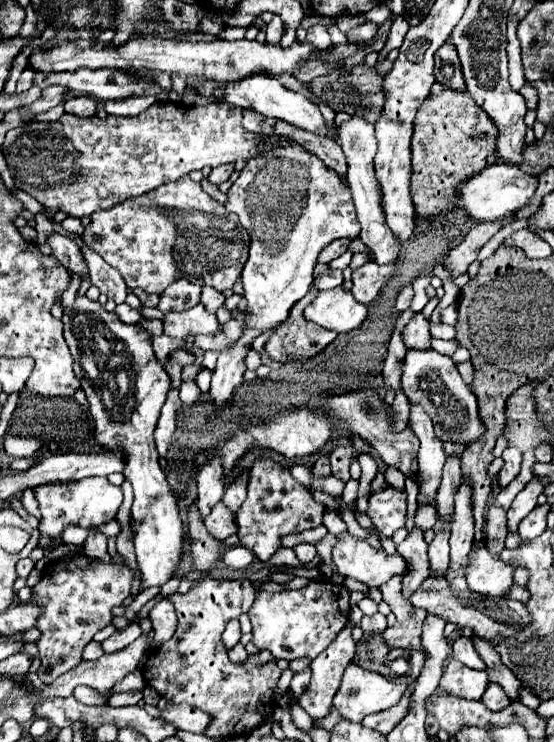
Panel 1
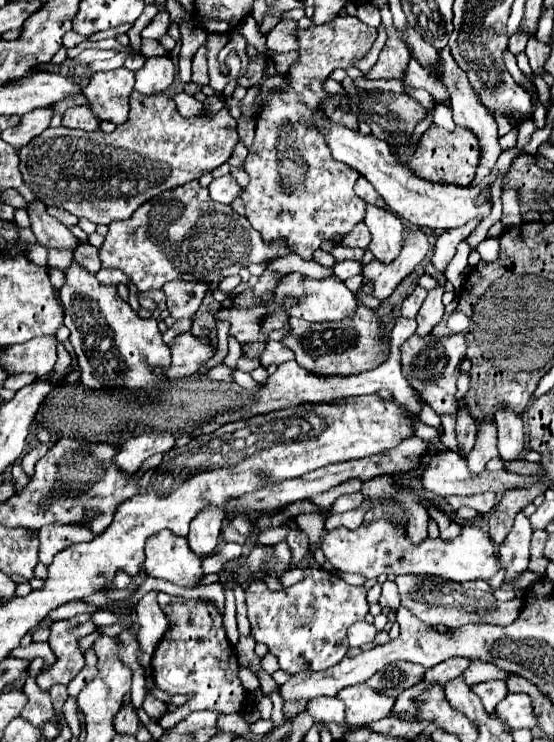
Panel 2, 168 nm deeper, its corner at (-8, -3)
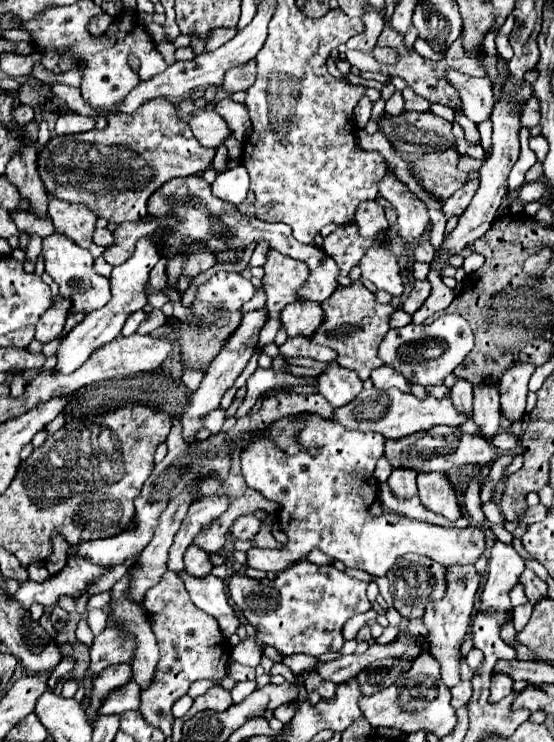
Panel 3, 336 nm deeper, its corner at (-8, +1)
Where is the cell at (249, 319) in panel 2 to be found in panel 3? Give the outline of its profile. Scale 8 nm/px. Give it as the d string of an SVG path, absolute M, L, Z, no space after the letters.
M315 302L287 304L281 312L281 322L287 328L287 336L313 336L315 328L323 322L323 308Z

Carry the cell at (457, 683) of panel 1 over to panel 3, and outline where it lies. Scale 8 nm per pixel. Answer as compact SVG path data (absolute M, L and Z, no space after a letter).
M495 674L491 680L491 700L501 700L513 692L513 678L509 674Z

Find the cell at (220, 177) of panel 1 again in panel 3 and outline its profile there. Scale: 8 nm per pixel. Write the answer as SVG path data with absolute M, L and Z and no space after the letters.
M239 164L229 172L221 172L213 182L213 196L233 206L239 206L245 200L247 192L249 192L249 176L243 164Z

